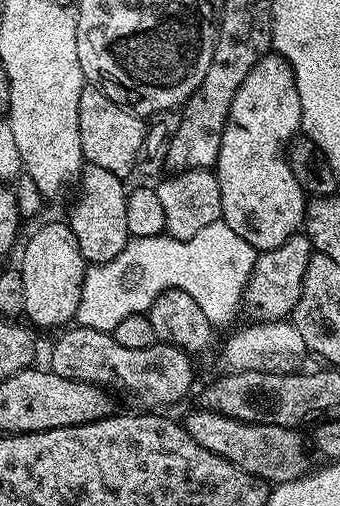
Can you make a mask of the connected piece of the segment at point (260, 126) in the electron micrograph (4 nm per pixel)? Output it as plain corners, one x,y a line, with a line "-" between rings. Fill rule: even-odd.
269,54
263,56
246,74
246,82
238,86
238,94
234,94
234,102
230,106
228,121
224,124
222,146
218,150
216,167
214,169
218,178
218,186
222,190
223,222
238,234
238,238
246,238
251,248
257,253
269,252
286,238
297,235
304,222
304,205
306,193
302,186
298,186
298,178
290,174
288,165
288,142
301,131
300,103
298,102
298,86
292,76
292,65
281,56

